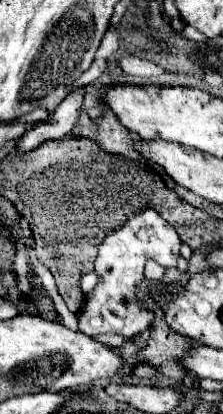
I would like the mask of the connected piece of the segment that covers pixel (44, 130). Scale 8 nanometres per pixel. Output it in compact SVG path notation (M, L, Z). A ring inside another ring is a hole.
M78 87L52 113L50 123L42 123L42 125L32 127L26 135L22 135L16 141L16 151L26 153L26 151L32 151L36 145L40 145L48 139L68 137L72 133L72 129L76 127L76 123L78 123L78 113L80 113L82 101L84 101L84 87Z

